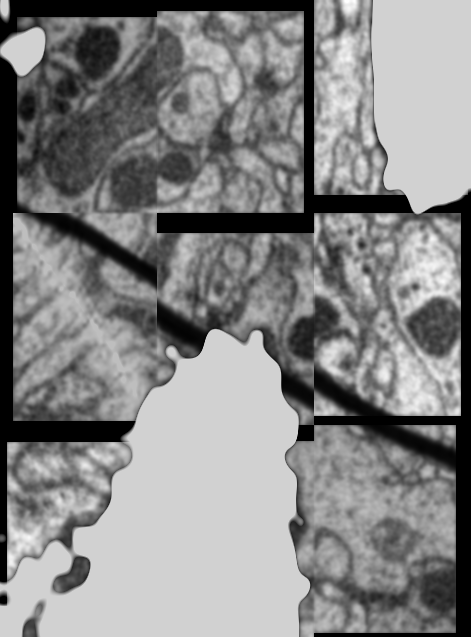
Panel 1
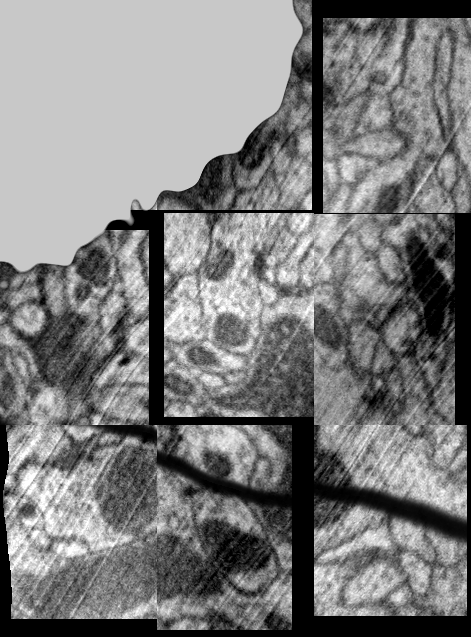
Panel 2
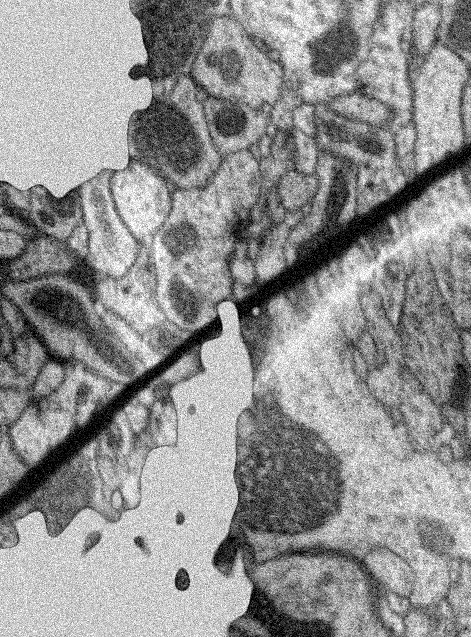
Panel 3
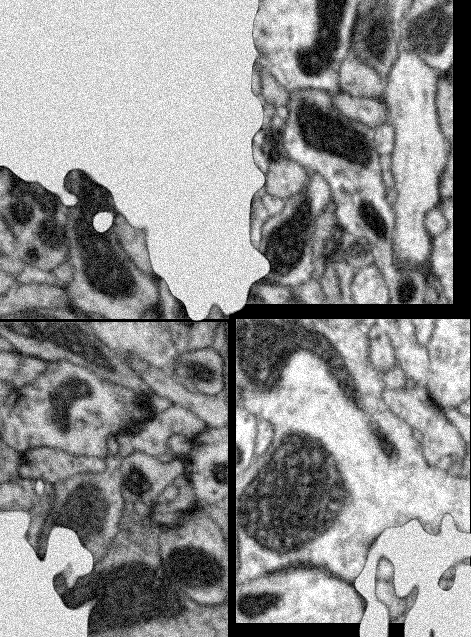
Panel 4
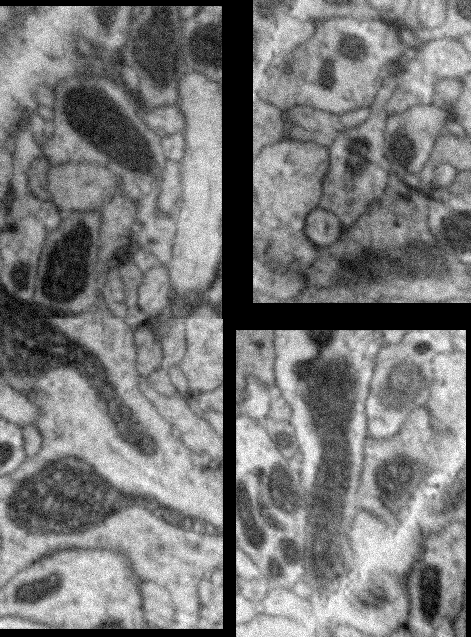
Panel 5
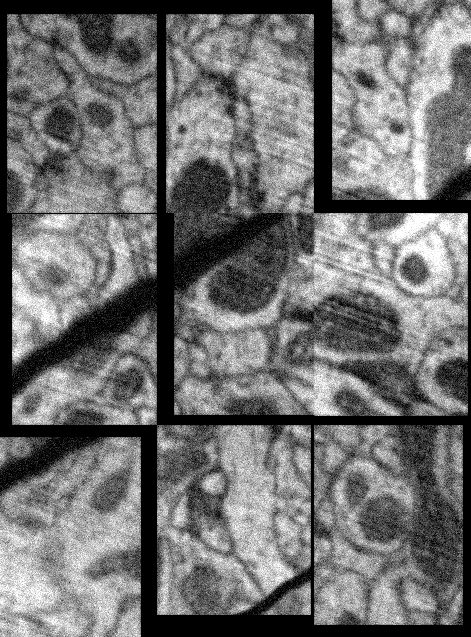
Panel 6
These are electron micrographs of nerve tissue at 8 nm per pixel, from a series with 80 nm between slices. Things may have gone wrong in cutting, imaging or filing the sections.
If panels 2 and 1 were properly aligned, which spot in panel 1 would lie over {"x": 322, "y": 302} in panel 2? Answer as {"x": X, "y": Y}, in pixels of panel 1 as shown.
{"x": 275, "y": 338}

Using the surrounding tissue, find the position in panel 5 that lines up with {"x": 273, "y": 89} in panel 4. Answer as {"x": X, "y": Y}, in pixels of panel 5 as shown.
{"x": 36, "y": 87}

